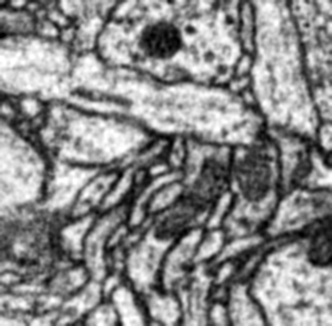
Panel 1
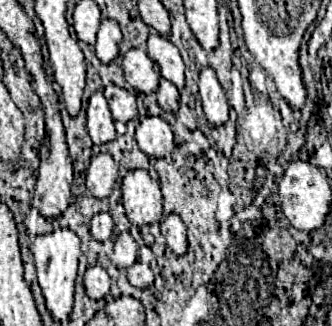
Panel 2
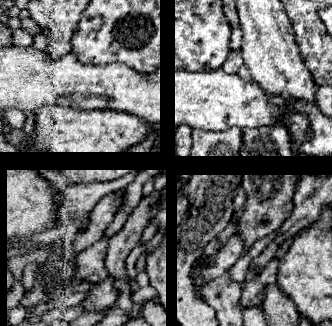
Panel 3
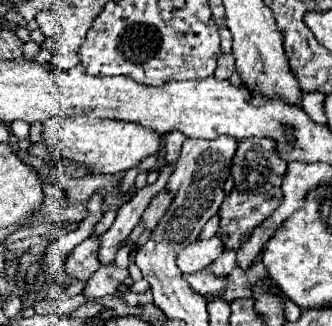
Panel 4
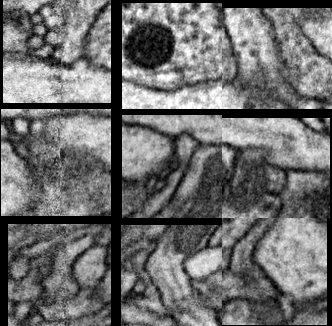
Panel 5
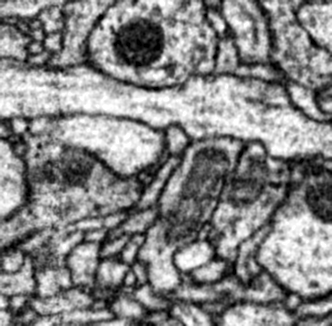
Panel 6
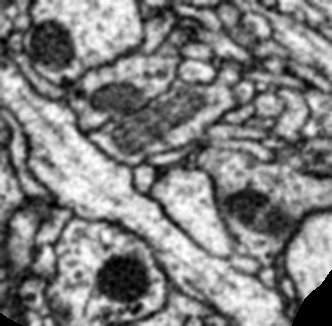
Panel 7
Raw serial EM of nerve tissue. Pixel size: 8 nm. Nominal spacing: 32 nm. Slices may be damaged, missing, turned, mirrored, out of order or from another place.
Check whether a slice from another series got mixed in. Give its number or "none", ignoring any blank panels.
2

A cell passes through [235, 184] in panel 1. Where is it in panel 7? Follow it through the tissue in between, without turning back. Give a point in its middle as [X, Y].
[124, 85]

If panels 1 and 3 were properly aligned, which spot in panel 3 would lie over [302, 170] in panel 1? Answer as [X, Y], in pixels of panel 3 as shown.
[310, 139]

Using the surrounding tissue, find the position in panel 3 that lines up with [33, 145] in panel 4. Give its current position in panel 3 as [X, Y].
[27, 133]

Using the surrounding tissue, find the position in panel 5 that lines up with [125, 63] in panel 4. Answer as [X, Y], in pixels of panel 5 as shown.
[136, 66]

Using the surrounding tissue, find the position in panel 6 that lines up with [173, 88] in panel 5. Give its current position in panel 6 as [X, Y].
[162, 85]

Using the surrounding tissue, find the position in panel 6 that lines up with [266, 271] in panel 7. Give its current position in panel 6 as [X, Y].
[23, 128]

